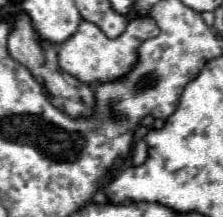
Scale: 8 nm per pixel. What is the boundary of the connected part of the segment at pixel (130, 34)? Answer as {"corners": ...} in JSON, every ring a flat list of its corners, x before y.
{"corners":[[135,17,129,21,127,29,123,35,119,35,117,39,109,39,105,37,105,33,89,23,89,21,81,21,77,33,59,45,59,67,73,75,75,79,79,79,81,83,93,85,93,83,109,83,109,81,117,81,121,77,125,77,137,63,137,49,145,39,151,39,159,33,157,23,151,17]]}

